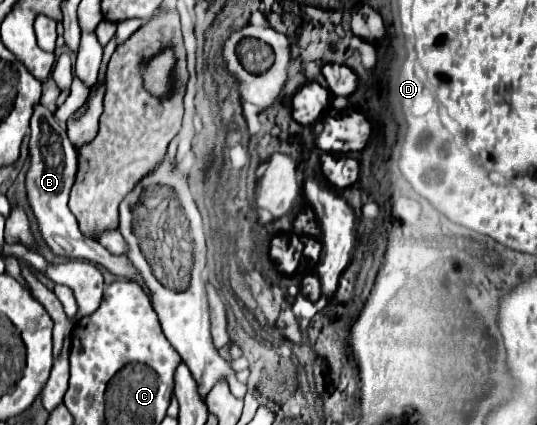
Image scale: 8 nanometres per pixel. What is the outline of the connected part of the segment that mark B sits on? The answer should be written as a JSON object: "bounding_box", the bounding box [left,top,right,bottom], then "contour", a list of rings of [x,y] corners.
{"bounding_box":[26,104,152,298],"contour":[[[42,104],[34,106],[34,114],[30,118],[30,168],[26,172],[26,196],[30,210],[38,222],[38,230],[50,248],[54,256],[64,256],[64,258],[82,258],[90,260],[94,264],[102,264],[108,268],[112,274],[134,280],[140,284],[140,288],[146,292],[148,298],[152,298],[146,282],[138,274],[138,270],[132,266],[132,262],[126,256],[114,256],[110,254],[104,246],[98,242],[84,238],[82,232],[78,230],[78,222],[74,222],[74,214],[68,210],[68,194],[76,178],[76,168],[78,168],[78,152],[70,144],[66,130],[60,126],[56,116],[46,110]]]}

